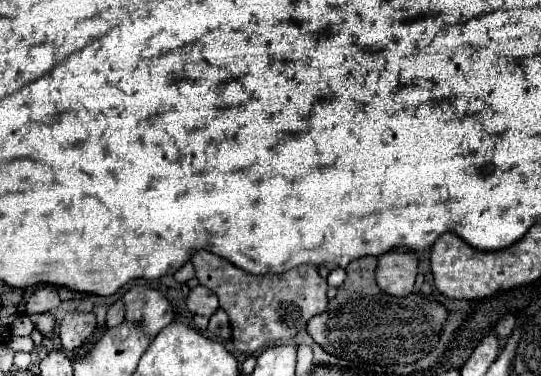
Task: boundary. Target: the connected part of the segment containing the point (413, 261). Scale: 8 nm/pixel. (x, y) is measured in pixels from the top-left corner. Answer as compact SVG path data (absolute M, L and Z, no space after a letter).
M385 252L377 264L377 286L391 296L409 296L417 278L417 258L409 252Z

